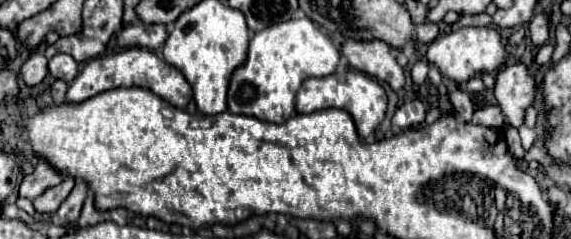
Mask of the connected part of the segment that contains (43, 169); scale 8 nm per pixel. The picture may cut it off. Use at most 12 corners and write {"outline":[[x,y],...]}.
{"outline":[[40,160],[20,184],[20,196],[34,200],[58,186],[62,174]]}

